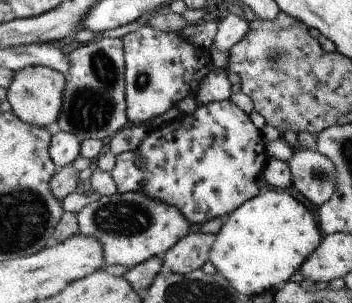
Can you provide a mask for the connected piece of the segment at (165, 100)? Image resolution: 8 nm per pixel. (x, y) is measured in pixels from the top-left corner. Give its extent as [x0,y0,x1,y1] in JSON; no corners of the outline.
[122,26,216,125]

